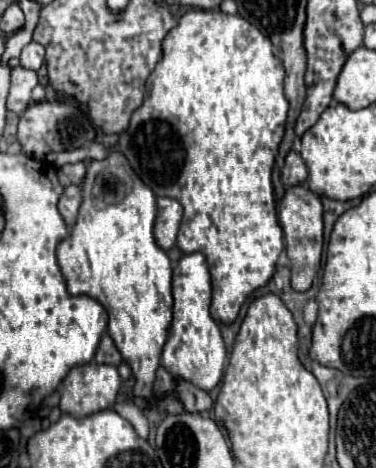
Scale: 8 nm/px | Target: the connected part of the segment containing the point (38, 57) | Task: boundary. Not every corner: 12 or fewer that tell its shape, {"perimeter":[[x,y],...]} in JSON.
{"perimeter":[[28,43],[20,53],[24,69],[38,71],[44,63],[44,47]]}

